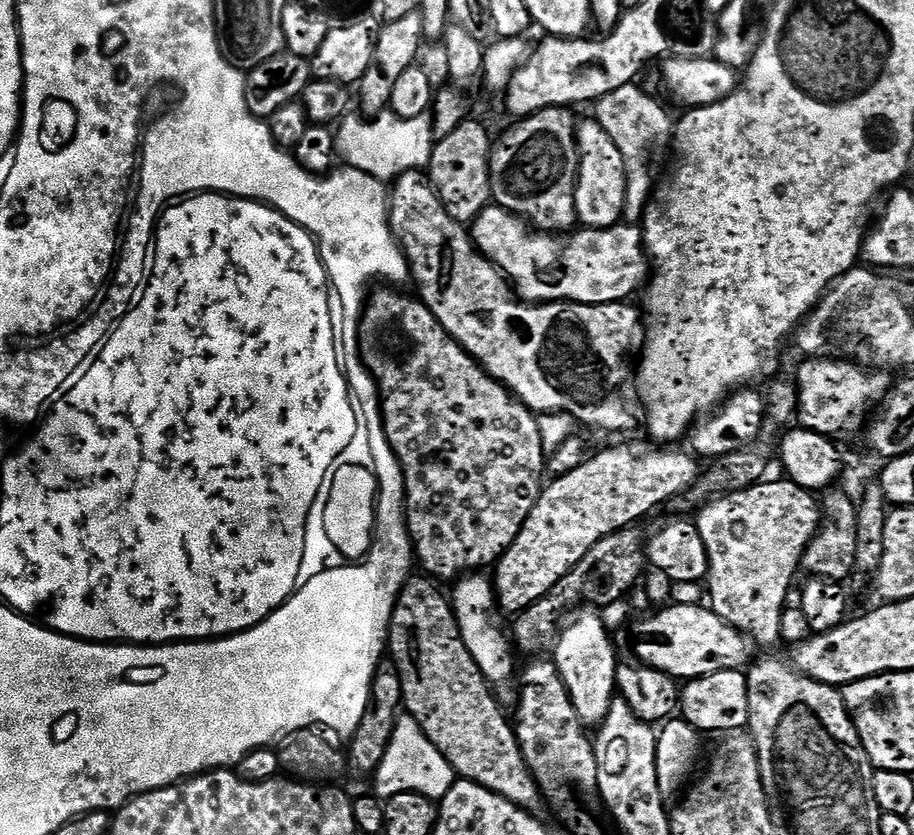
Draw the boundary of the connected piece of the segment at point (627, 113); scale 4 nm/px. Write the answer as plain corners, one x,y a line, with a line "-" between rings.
633,82
626,86
621,86
619,90
614,90
606,94
600,100
595,101
594,118
610,134
610,142
618,146
618,151
622,154
622,162
626,166
626,178
628,179
628,189
626,190
626,206
624,207
624,220
629,225
639,225
644,219
644,210
648,206
649,200
654,195
654,183
652,184
652,168
648,163
652,160
652,151
655,148
669,147
674,136
674,116
671,116
654,97
648,92
643,92
639,88
639,83

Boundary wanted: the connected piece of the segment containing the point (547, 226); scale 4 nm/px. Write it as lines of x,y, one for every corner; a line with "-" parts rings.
547,108
533,116
526,116
515,121
516,124
508,133
492,149
492,158
490,161
490,174
492,175
492,200
499,204
501,208
505,208
507,212
513,212
515,216
519,216
521,220
529,225
535,226
542,233
567,233
568,227
573,223
577,223
576,216
576,175
580,169
580,146
577,143
577,117
572,117
573,113
566,108

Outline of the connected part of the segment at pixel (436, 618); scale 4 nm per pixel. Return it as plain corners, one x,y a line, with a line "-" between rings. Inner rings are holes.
413,575
404,583
392,611
386,648
390,656
392,652
391,663
400,675
403,707
407,715
413,716
418,726
422,726
426,738
430,738
430,742
438,746
442,758
450,762
459,779
486,786
488,790
514,802
519,808
536,810
542,804
542,793
532,777
532,771
528,769
528,763
524,761
513,721
504,717
495,694
491,692
493,689
489,680
483,676
478,663
471,657
463,642
451,599
447,595
443,596
439,587
441,585
427,575

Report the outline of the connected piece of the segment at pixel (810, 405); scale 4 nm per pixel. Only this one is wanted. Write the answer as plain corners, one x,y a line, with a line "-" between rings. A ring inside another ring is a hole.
808,358
803,361
804,365
794,375
800,403
799,427
836,438
839,437
839,432
856,432
860,427
861,431
873,411
872,404
883,405
884,397
894,387
893,377
888,377
884,372
872,372
868,376
866,369
859,368
846,359
848,358

